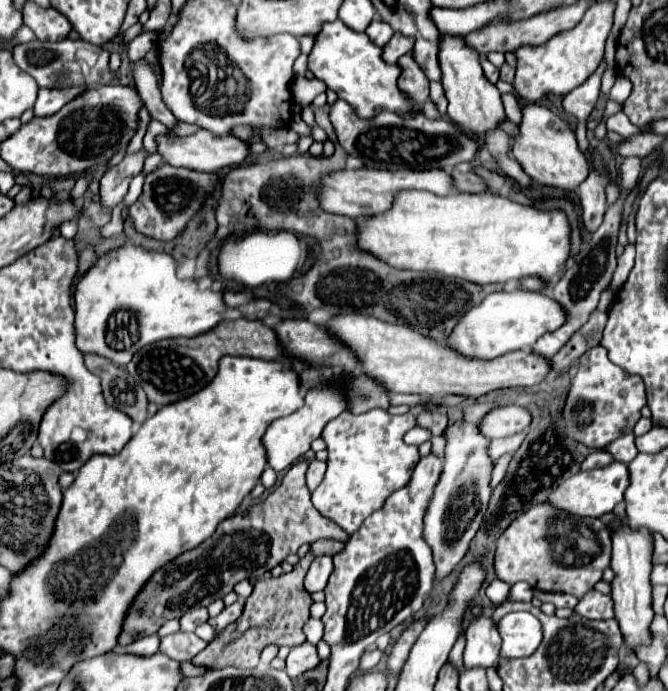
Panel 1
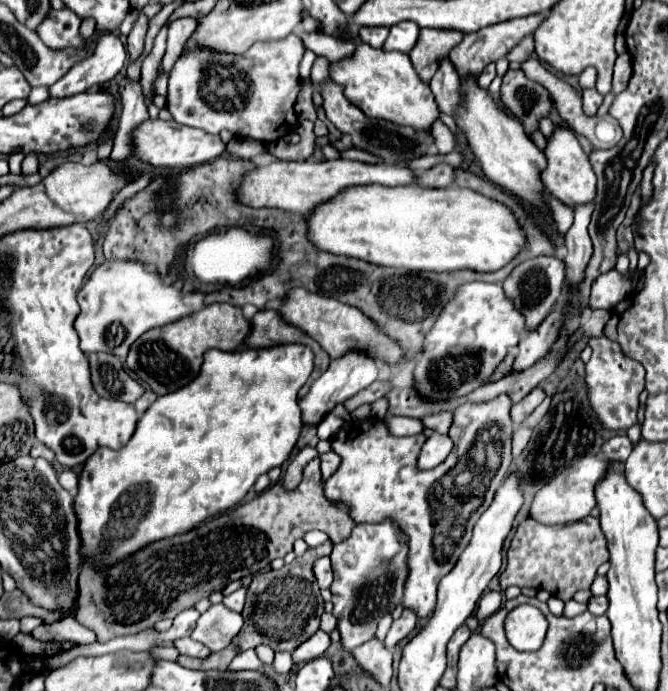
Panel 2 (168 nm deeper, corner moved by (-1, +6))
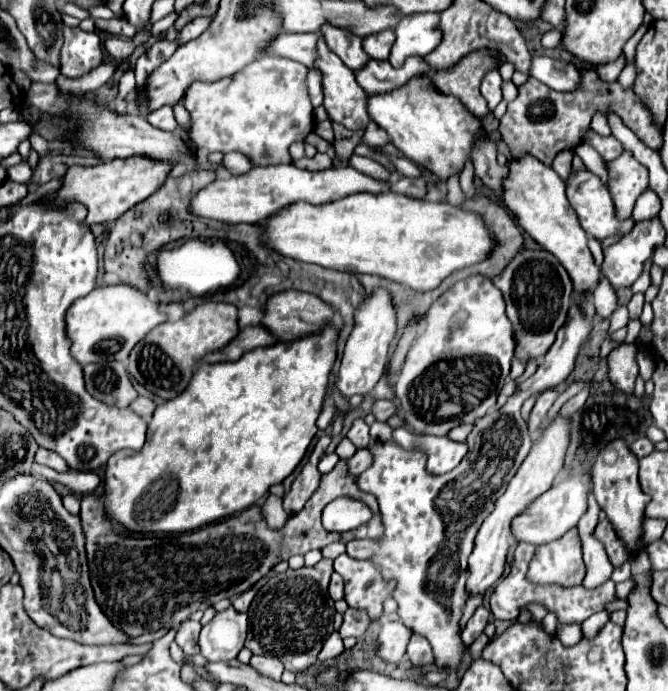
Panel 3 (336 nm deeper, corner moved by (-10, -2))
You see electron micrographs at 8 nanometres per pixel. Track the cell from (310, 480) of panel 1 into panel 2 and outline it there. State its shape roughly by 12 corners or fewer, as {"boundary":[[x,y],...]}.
{"boundary":[[337,452],[321,454],[321,472],[327,480],[341,464]]}

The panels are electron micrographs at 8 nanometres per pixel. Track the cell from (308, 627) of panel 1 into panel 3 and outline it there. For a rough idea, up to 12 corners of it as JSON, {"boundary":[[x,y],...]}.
{"boundary":[[348,608],[338,634],[358,638],[366,632],[370,618]]}

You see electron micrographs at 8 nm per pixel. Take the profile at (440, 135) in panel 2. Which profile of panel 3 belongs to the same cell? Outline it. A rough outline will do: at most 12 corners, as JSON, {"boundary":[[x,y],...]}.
{"boundary":[[452,175],[448,184],[448,204],[460,206],[464,192],[460,190],[458,178]]}

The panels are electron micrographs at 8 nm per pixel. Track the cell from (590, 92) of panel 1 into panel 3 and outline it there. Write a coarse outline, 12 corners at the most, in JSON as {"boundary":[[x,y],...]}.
{"boundary":[[624,56],[616,62],[598,66],[602,82],[614,82],[624,68]]}

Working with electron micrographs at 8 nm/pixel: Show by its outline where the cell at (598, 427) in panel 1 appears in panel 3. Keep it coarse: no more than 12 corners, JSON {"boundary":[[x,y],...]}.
{"boundary":[[626,342],[608,354],[608,380],[626,394],[640,374],[638,346]]}

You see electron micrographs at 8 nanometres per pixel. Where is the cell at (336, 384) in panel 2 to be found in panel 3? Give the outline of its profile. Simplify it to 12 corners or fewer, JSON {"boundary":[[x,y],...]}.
{"boundary":[[386,290],[358,308],[338,370],[344,398],[380,380],[396,316]]}

